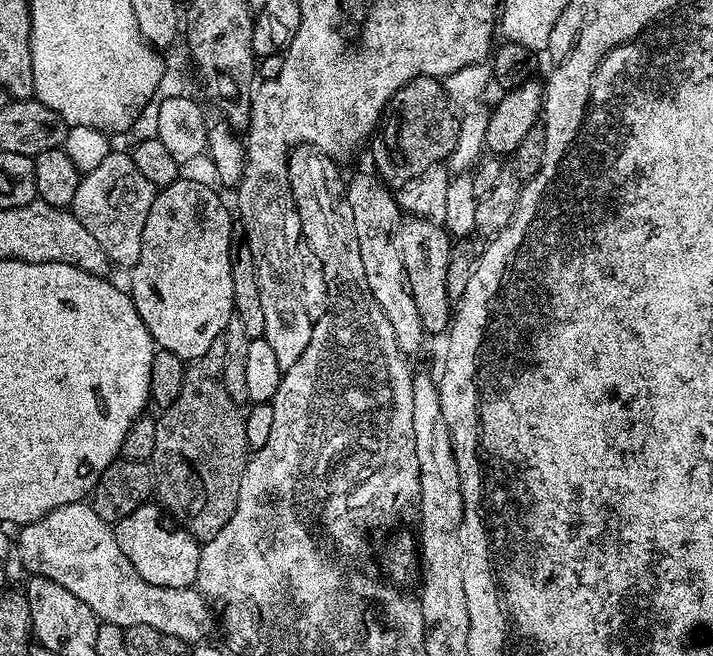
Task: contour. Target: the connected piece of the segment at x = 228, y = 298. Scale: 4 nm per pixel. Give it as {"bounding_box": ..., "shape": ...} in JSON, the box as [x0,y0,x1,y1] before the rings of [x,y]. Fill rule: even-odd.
{"bounding_box":[130,178,234,362],"shape":[[[181,178],[157,191],[150,214],[146,214],[146,226],[142,226],[142,254],[138,254],[138,262],[130,269],[130,295],[157,349],[170,350],[170,354],[185,362],[206,354],[212,343],[223,337],[234,314],[234,281],[230,279],[232,220],[234,224],[233,213],[228,213],[223,198],[210,185]]]}

